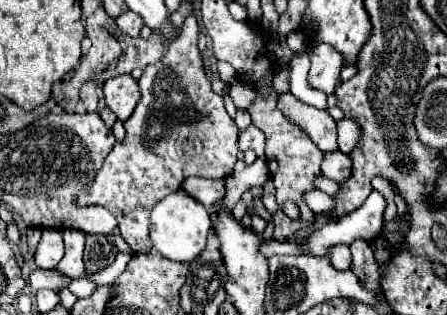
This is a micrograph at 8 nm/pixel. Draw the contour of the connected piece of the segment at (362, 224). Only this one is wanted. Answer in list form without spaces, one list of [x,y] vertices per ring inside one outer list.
[[[373,190],[369,198],[357,210],[345,214],[333,224],[315,230],[309,240],[305,240],[305,248],[313,256],[325,256],[325,250],[333,244],[351,244],[355,238],[363,238],[367,242],[375,240],[383,224],[383,214],[387,208],[387,200],[381,192]]]

